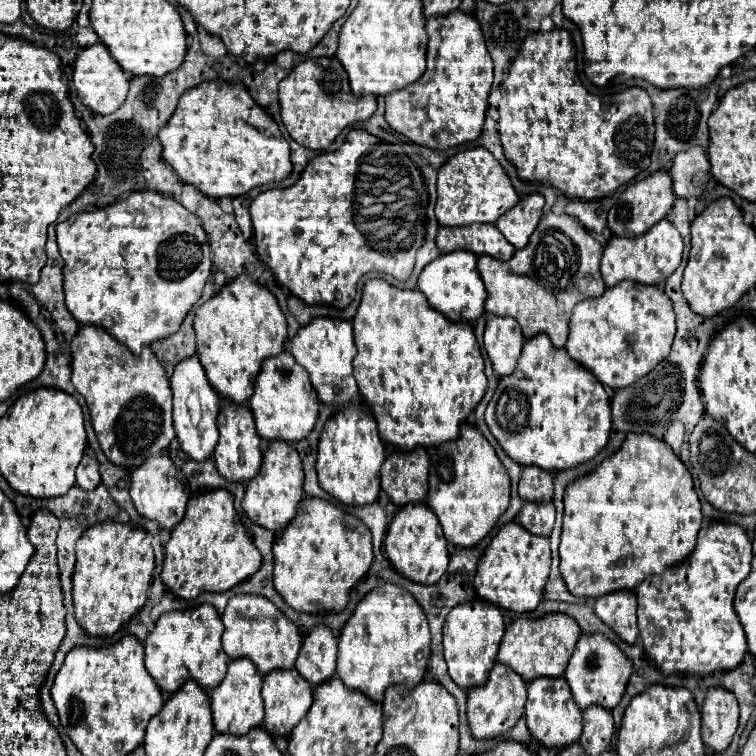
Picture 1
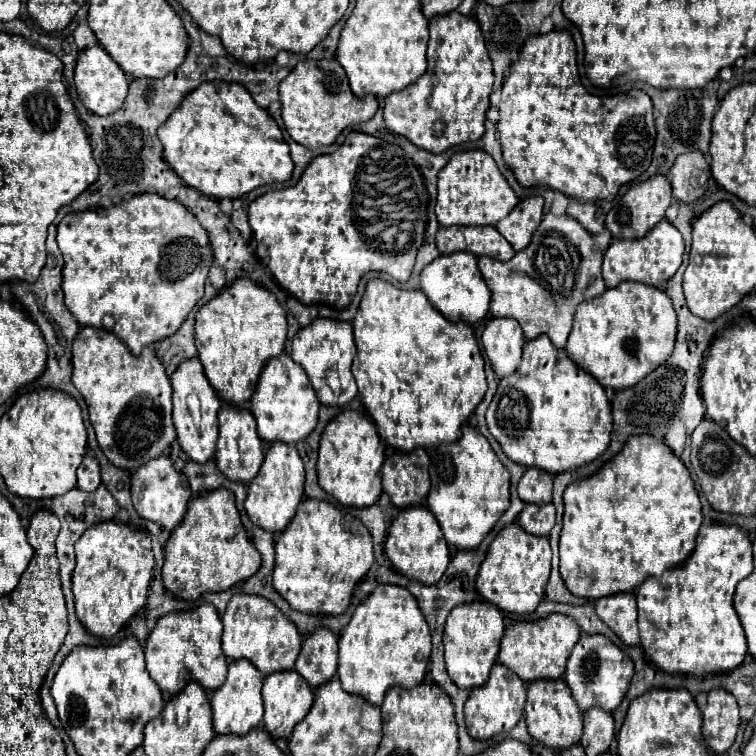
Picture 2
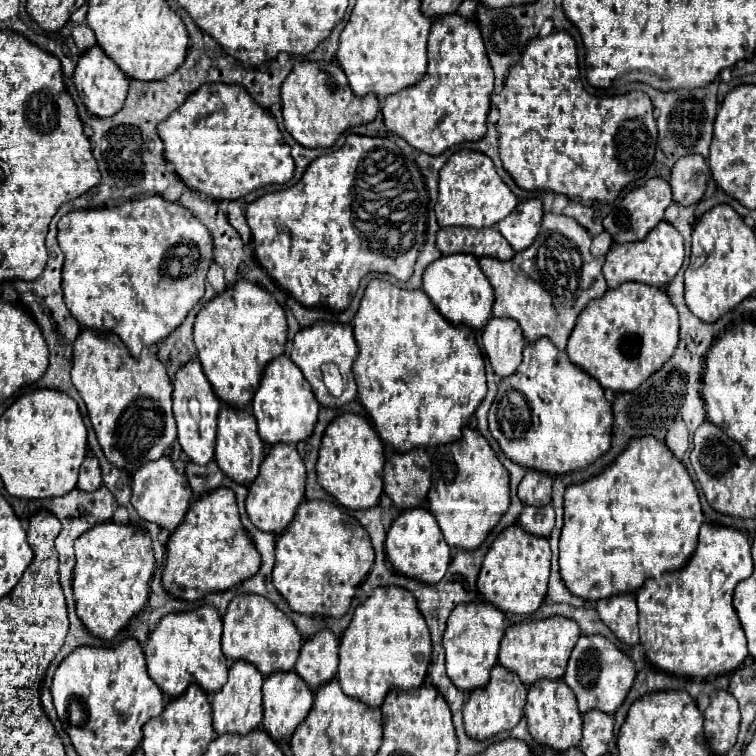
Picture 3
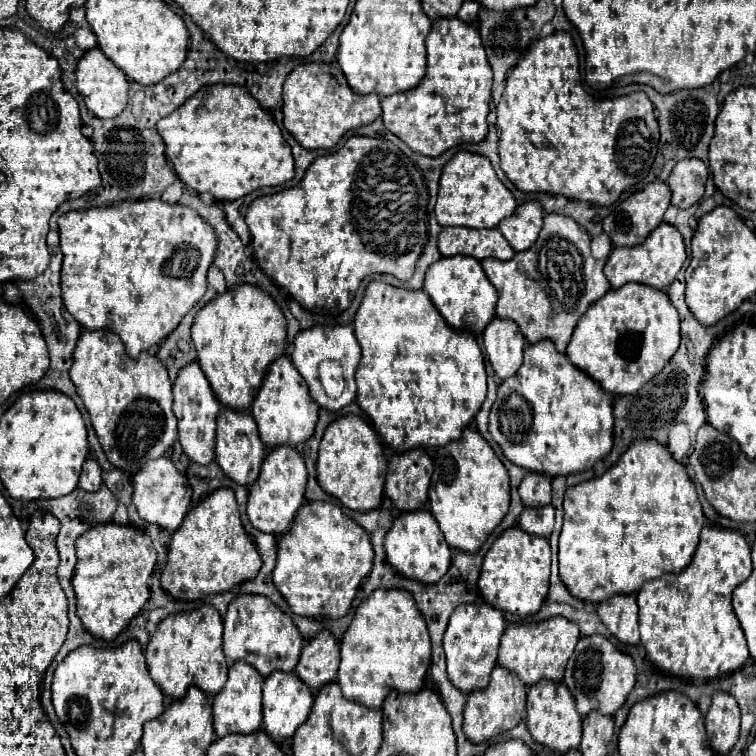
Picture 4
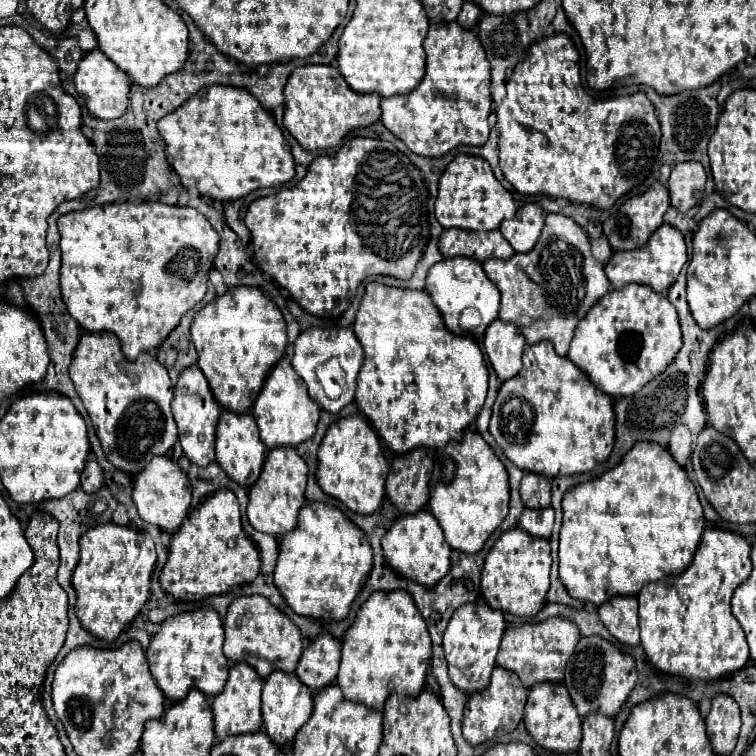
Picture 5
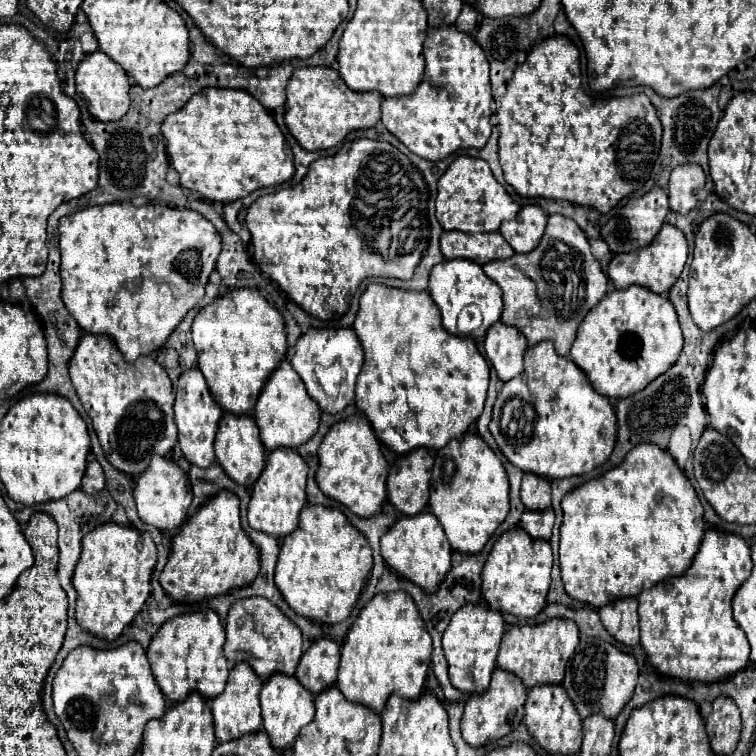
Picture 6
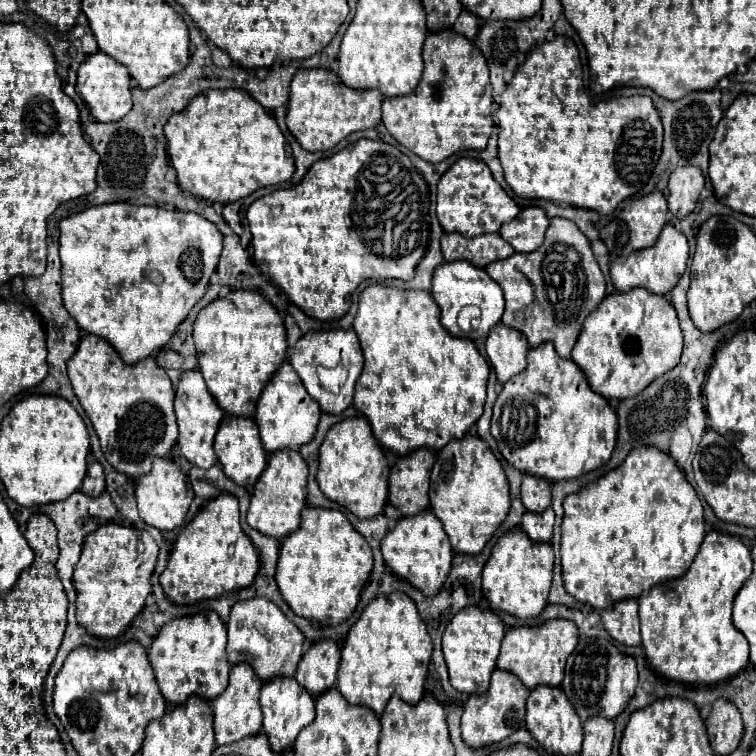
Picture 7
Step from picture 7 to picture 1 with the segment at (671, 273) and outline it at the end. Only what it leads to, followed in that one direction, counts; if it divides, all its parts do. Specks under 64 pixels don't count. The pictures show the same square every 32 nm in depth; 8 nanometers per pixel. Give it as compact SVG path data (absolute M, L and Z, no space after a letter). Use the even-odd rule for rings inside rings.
M660 220L646 234L638 238L612 236L602 254L602 266L600 266L602 278L606 286L616 286L622 280L634 280L642 284L660 286L680 266L682 250L684 250L682 236L668 220Z

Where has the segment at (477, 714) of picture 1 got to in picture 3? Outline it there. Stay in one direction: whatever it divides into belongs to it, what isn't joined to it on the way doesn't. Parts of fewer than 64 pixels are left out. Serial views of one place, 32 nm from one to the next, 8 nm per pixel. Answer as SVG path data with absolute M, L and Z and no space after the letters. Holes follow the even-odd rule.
M496 664L490 672L490 682L484 688L472 690L468 702L464 704L464 730L472 740L488 740L500 732L512 730L524 716L526 686L508 668Z

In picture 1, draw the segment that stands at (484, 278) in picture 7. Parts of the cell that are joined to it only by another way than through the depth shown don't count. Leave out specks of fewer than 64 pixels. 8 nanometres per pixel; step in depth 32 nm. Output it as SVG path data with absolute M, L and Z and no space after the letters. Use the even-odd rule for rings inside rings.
M456 250L452 254L442 254L432 260L418 280L418 290L428 298L430 306L442 312L452 322L476 322L484 312L488 292L476 268L476 256L472 252Z

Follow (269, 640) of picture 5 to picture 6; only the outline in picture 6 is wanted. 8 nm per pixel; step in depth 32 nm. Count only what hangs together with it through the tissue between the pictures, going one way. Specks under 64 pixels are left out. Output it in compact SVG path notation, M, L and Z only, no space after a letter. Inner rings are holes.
M262 596L244 598L232 604L226 620L226 658L230 662L246 662L254 668L254 672L268 680L272 674L280 672L286 676L294 676L294 670L302 656L302 632L288 620L280 608L276 608L270 600L264 600Z

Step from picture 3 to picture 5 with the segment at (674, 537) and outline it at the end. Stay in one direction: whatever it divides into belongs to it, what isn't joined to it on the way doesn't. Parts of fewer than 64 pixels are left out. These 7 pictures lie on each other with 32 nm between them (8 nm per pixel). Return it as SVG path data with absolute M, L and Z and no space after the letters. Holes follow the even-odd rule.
M654 442L636 444L618 466L600 478L578 484L562 500L564 522L560 528L560 578L576 600L600 606L614 596L636 596L644 584L670 574L682 574L694 558L706 526L702 504L686 470L666 448Z

